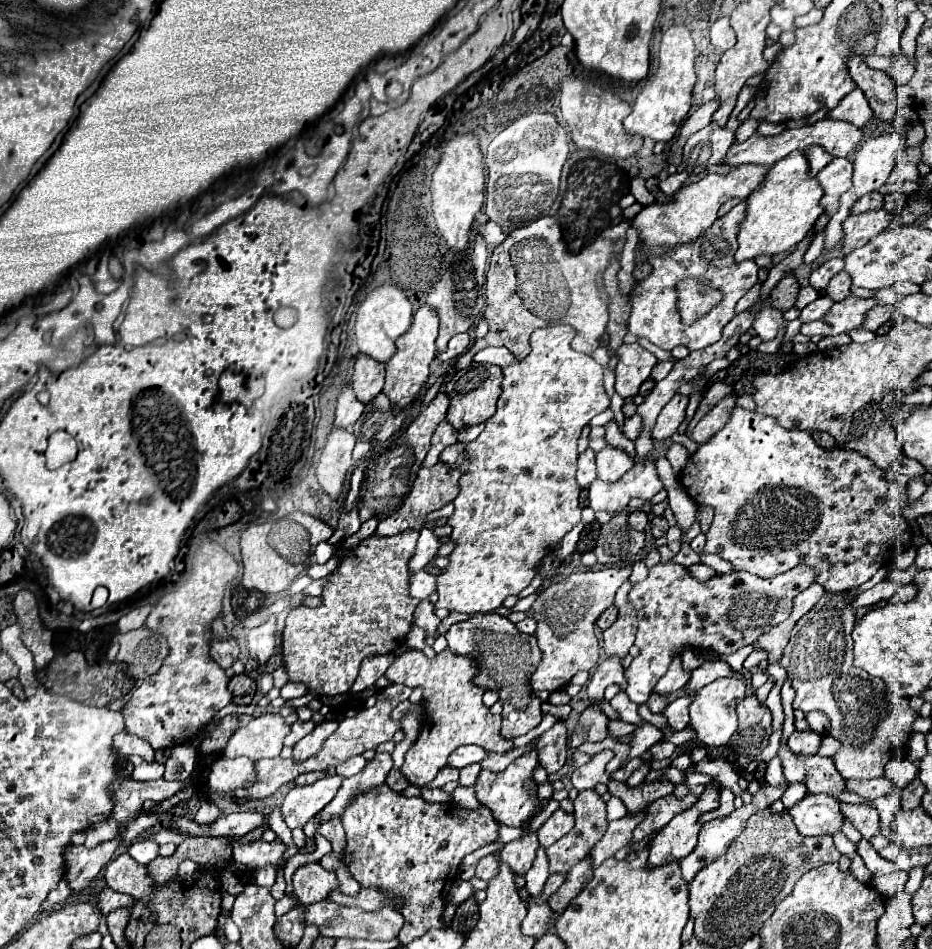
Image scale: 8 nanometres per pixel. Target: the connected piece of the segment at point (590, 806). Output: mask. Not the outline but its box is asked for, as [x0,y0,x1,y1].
[547,789,607,873]

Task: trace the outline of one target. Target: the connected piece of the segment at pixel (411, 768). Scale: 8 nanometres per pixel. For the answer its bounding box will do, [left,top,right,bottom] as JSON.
[385,649,513,787]

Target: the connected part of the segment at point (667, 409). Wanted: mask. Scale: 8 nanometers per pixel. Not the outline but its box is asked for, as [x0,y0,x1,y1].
[653,395,689,439]

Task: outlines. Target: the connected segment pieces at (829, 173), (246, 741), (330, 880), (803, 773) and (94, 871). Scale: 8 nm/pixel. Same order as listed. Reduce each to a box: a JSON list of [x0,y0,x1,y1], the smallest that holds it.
[[817,157,853,217],[223,713,291,761],[293,863,339,905],[779,745,845,797],[65,837,119,891]]

